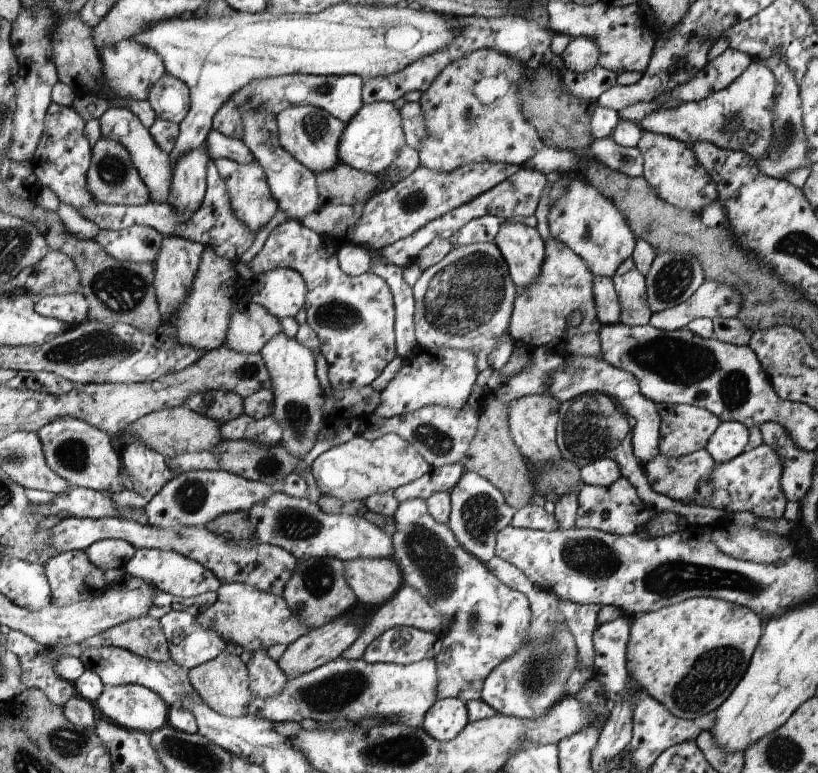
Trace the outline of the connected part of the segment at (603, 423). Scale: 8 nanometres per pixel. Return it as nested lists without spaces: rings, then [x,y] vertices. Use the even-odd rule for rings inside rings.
[[[586,393],[568,404],[561,404],[555,440],[561,450],[561,456],[576,463],[580,469],[598,459],[614,459],[622,476],[626,477],[632,486],[635,486],[635,489],[639,491],[639,497],[654,513],[677,512],[680,516],[684,515],[686,519],[690,520],[692,525],[714,525],[726,515],[726,510],[698,504],[683,504],[652,490],[644,471],[644,465],[640,463],[633,451],[631,441],[633,427],[629,423],[629,417],[614,403],[613,399],[601,393]]]

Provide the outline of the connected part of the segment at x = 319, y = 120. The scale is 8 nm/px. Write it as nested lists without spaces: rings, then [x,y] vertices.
[[[312,105],[289,107],[277,114],[278,136],[280,144],[306,168],[313,173],[322,173],[334,169],[340,164],[339,146],[347,128],[347,123],[336,118],[328,111]]]

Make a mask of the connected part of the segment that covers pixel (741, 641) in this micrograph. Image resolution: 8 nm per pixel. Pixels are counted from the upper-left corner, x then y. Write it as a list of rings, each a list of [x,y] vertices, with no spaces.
[[[694,597],[679,605],[631,618],[627,670],[644,692],[661,702],[674,716],[695,720],[716,712],[739,686],[750,665],[750,656],[754,656],[762,636],[762,618],[750,607],[714,597]]]

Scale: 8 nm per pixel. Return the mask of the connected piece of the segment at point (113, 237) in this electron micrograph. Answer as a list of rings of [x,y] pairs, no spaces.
[[[135,224],[119,231],[99,230],[93,239],[116,260],[154,263],[164,236],[155,228]]]

